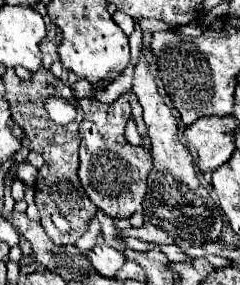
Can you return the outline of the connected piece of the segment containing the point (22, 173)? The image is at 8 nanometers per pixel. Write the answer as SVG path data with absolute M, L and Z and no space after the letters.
M22 164L22 166L18 166L18 178L22 178L30 188L34 188L36 176L38 176L38 170L36 170L32 164Z

